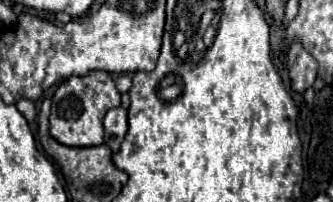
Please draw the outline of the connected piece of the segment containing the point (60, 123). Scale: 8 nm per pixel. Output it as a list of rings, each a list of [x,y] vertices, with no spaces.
[[[92,71],[86,77],[72,77],[62,81],[52,95],[50,113],[50,135],[68,147],[88,147],[104,143],[102,119],[106,111],[120,107],[120,93],[116,89],[114,77],[106,71]]]

